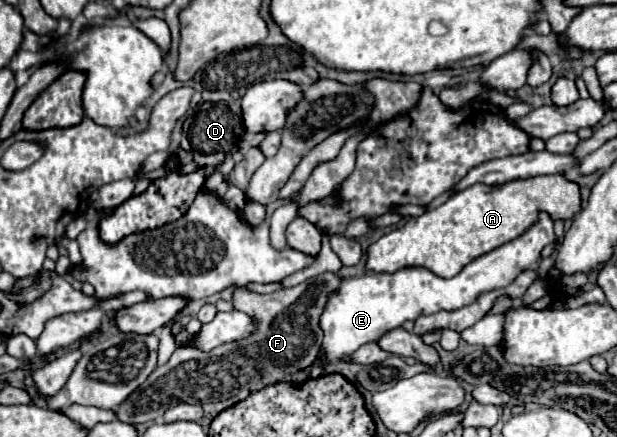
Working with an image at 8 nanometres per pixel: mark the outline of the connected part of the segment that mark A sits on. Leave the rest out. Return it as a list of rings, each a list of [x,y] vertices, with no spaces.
[[[565,175],[517,179],[499,187],[477,183],[475,187],[451,195],[437,209],[419,217],[409,217],[401,227],[371,243],[367,247],[365,269],[373,273],[395,273],[405,267],[425,267],[439,277],[453,277],[473,259],[527,231],[527,227],[535,223],[539,211],[547,211],[553,219],[577,215],[581,211],[579,187]]]

